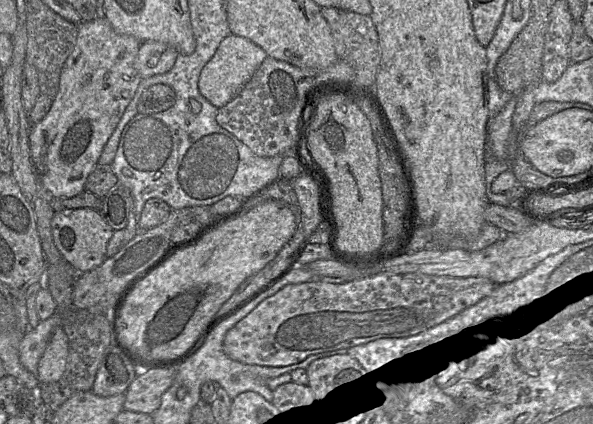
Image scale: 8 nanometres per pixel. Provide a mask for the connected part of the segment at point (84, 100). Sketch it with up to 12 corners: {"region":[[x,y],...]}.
{"region":[[82,21],[59,90],[31,126],[54,198],[88,175],[142,79],[141,43]]}

